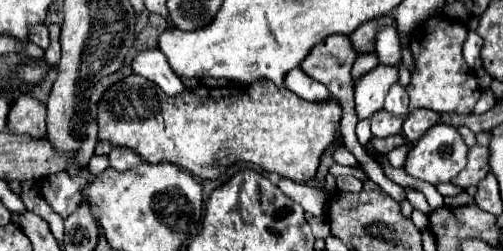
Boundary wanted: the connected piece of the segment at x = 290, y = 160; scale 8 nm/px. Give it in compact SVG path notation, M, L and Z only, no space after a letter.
M130 74L124 80L118 80L102 94L98 102L98 140L108 142L110 146L130 148L142 160L150 164L170 162L176 164L190 174L202 180L220 178L222 170L230 168L236 162L250 162L260 166L264 172L276 172L282 178L290 178L294 182L308 182L314 178L322 152L334 144L336 134L334 128L342 116L342 108L338 102L306 102L300 96L292 94L286 88L276 88L270 80L266 84L250 84L244 88L224 86L224 88L208 88L200 86L196 90L184 90L178 96L166 96L160 86L154 82Z

